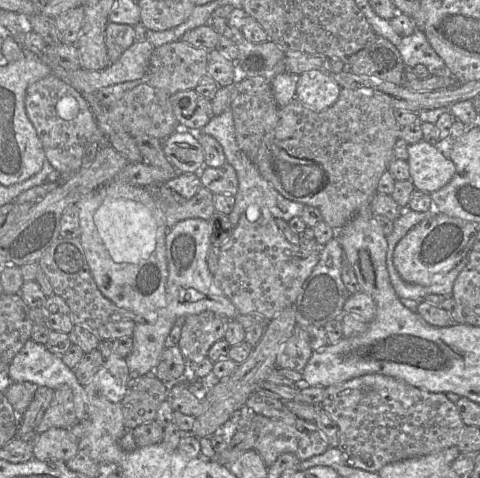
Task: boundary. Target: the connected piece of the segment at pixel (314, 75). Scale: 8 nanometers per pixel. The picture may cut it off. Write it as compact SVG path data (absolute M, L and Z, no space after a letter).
M310 70L298 76L295 98L309 109L320 112L337 101L340 90L341 86L330 74Z

